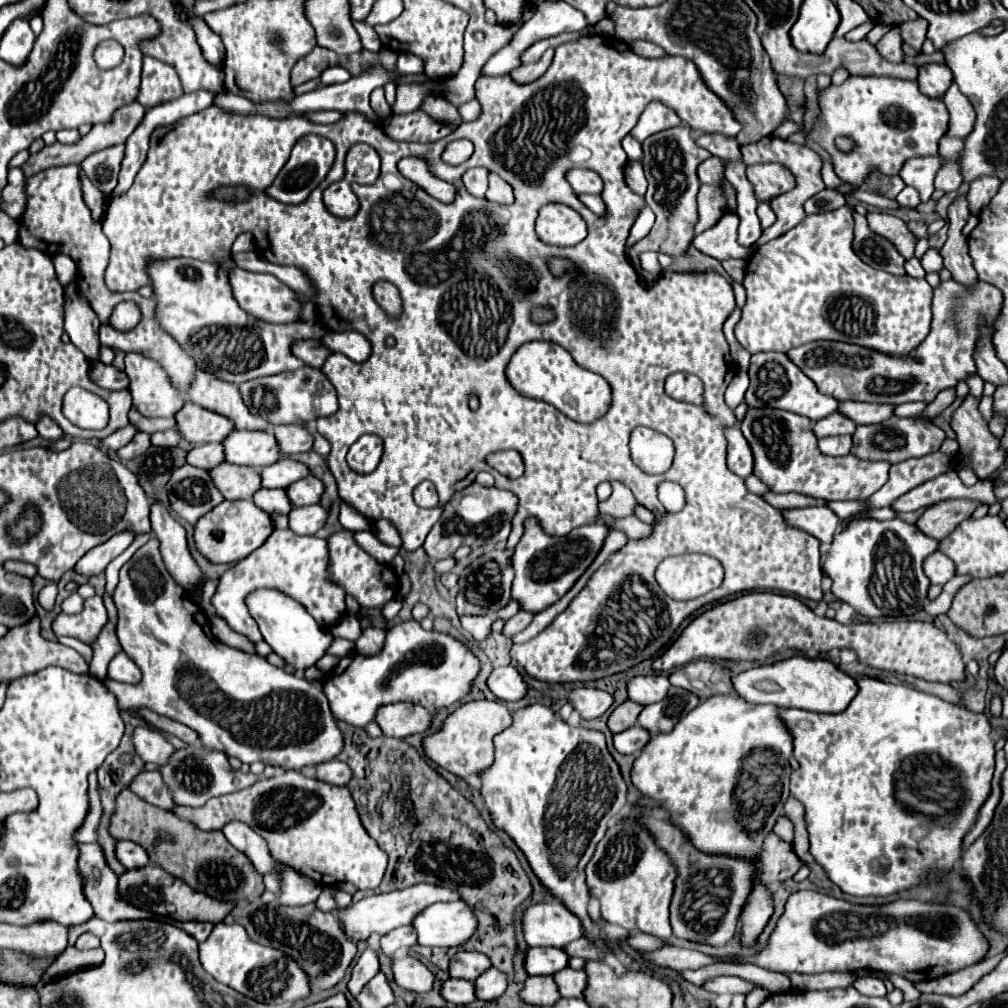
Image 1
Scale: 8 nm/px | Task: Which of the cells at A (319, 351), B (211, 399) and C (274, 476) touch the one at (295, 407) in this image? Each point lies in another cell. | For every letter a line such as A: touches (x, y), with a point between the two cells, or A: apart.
A: touches (313, 366)
B: touches (249, 409)
C: apart

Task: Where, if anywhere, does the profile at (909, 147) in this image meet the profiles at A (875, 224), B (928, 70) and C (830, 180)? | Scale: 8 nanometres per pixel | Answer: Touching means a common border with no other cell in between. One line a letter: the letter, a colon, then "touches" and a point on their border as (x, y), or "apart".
A: apart
B: touches (926, 94)
C: touches (837, 174)

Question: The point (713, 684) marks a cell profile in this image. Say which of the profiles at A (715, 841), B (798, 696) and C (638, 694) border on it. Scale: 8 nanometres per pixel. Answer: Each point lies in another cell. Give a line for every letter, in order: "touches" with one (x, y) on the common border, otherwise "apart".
A: touches (717, 695)
B: touches (731, 684)
C: touches (668, 679)

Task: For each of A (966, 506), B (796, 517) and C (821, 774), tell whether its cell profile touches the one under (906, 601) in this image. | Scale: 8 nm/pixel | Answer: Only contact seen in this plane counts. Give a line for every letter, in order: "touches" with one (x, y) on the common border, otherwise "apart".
A: touches (925, 533)
B: touches (834, 536)
C: apart

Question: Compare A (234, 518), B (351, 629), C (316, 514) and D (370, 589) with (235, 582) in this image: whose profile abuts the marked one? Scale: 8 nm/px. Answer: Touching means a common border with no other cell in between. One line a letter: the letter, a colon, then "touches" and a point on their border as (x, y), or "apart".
A: touches (255, 549)
B: touches (338, 622)
C: touches (299, 534)
D: touches (328, 573)

